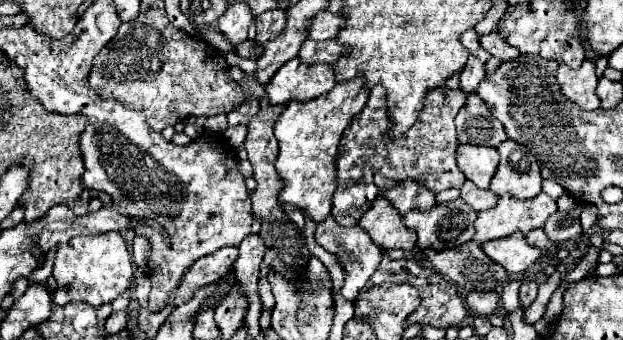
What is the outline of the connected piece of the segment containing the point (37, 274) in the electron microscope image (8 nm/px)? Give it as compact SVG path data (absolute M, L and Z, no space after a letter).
M50 250L46 255L46 262L43 269L35 270L30 276L29 280L32 283L45 283L47 279L52 275L52 267L57 250Z

